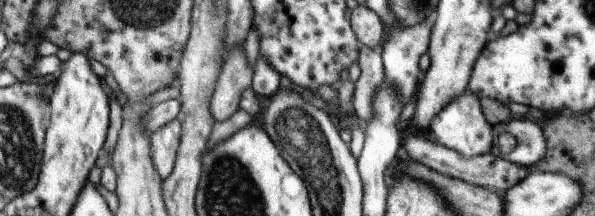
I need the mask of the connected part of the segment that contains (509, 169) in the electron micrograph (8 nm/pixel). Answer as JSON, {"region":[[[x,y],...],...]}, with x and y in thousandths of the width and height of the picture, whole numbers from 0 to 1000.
{"region":[[[696,616],[689,625],[676,676],[676,722],[691,741],[703,745],[703,755],[713,755],[716,773],[743,801],[743,810],[756,810],[756,819],[770,819],[770,829],[780,829],[787,847],[800,847],[807,866],[827,866],[829,884],[845,894],[857,866],[864,866],[876,829],[881,829],[889,801],[884,792],[884,769],[867,764],[857,755],[849,736],[840,736],[832,718],[803,718],[803,727],[793,727],[793,736],[783,736],[776,727],[773,708],[753,690],[753,681],[743,681],[739,662],[726,662],[719,653],[716,634],[709,634],[706,616]]]}

